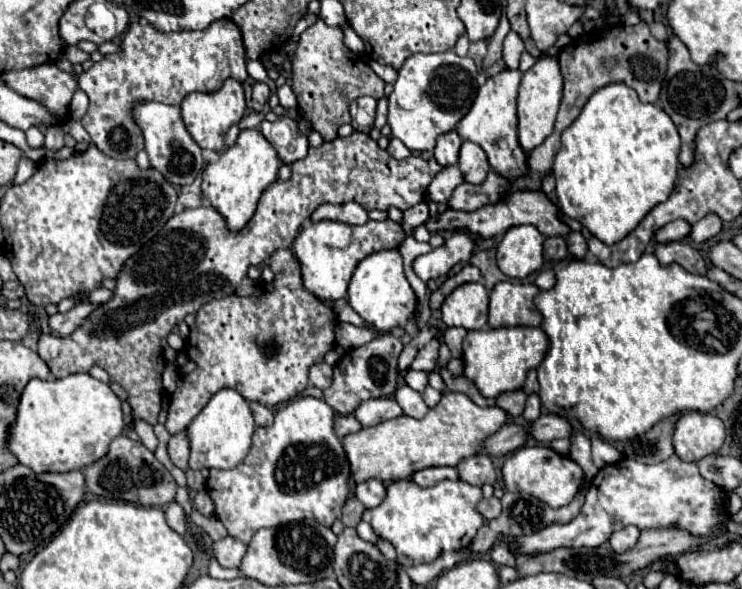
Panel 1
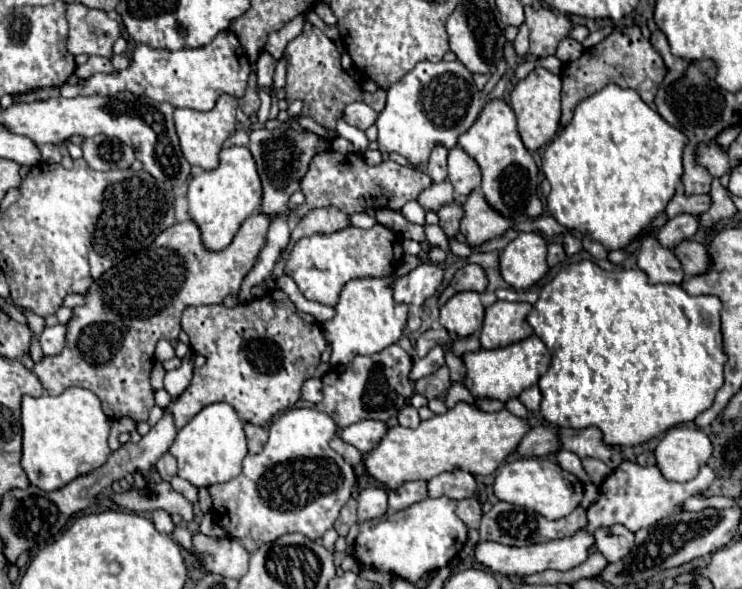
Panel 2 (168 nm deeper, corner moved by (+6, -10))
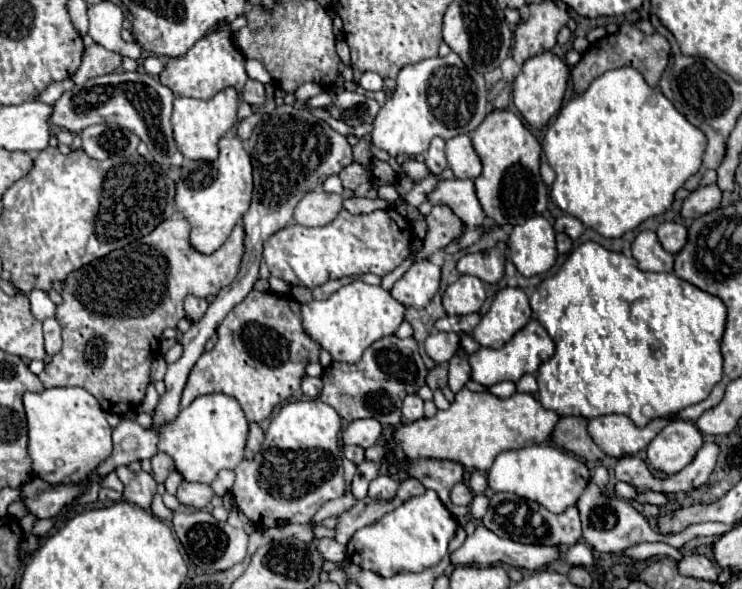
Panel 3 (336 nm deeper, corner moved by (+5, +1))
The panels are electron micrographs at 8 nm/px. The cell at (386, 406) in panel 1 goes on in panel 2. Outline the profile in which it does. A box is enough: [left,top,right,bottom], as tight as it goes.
[341,419,387,453]

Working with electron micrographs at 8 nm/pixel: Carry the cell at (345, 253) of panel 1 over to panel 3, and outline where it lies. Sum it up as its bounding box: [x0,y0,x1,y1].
[264,208,412,288]

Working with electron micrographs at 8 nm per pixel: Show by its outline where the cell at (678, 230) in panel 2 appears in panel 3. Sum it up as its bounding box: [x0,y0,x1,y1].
[682,184,722,218]

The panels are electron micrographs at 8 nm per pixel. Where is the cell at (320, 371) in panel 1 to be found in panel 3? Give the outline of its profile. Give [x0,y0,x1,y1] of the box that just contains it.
[302,376,322,398]

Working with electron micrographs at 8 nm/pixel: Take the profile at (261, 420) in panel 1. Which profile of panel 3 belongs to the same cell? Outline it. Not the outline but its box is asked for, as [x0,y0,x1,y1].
[244,424,264,458]

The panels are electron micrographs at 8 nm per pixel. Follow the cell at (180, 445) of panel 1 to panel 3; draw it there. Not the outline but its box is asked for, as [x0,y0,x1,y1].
[152,452,174,484]

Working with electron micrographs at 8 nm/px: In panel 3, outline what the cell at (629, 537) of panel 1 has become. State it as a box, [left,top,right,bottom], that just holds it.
[576,482,670,552]

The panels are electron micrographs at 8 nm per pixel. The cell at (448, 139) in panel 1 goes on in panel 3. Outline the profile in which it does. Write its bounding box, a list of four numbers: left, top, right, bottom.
[424,138,448,174]

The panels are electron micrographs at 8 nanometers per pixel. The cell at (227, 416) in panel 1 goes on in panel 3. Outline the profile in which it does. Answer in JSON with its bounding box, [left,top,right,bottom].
[158,394,248,484]

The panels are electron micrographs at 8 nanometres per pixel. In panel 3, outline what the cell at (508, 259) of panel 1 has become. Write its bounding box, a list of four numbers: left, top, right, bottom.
[510,216,556,276]

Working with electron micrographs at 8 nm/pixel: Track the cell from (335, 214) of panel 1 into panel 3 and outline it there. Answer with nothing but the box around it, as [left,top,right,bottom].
[294,188,342,226]

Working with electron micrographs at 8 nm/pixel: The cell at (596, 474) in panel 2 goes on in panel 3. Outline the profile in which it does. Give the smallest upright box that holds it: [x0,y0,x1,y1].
[552,416,606,462]

